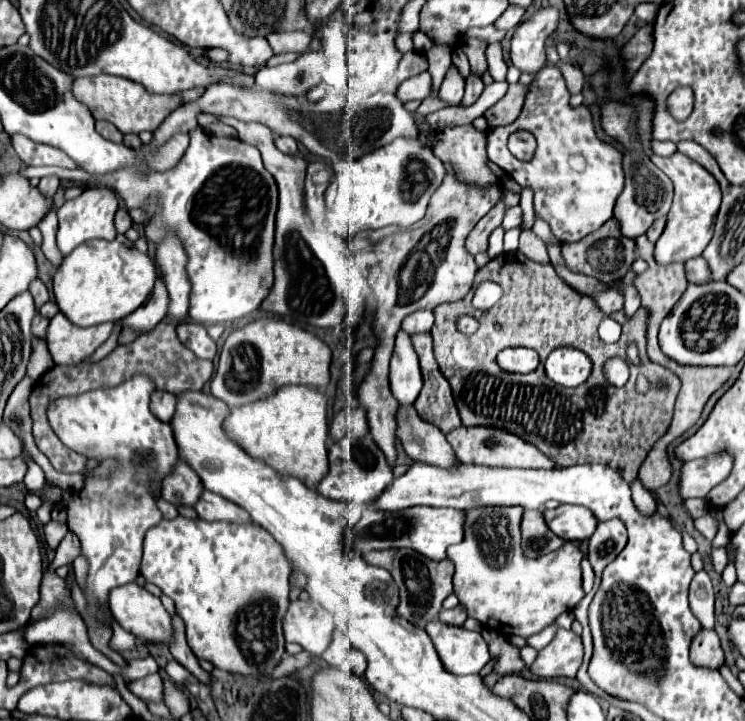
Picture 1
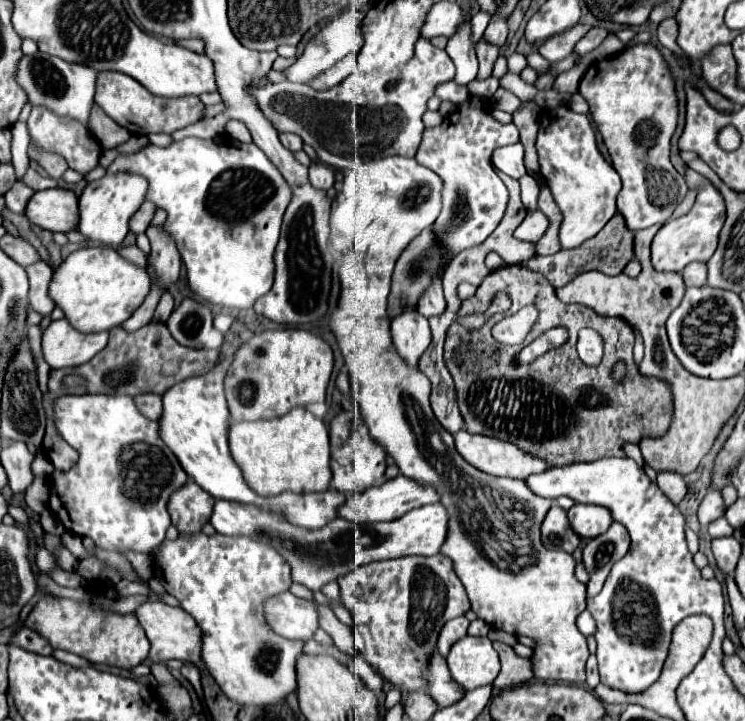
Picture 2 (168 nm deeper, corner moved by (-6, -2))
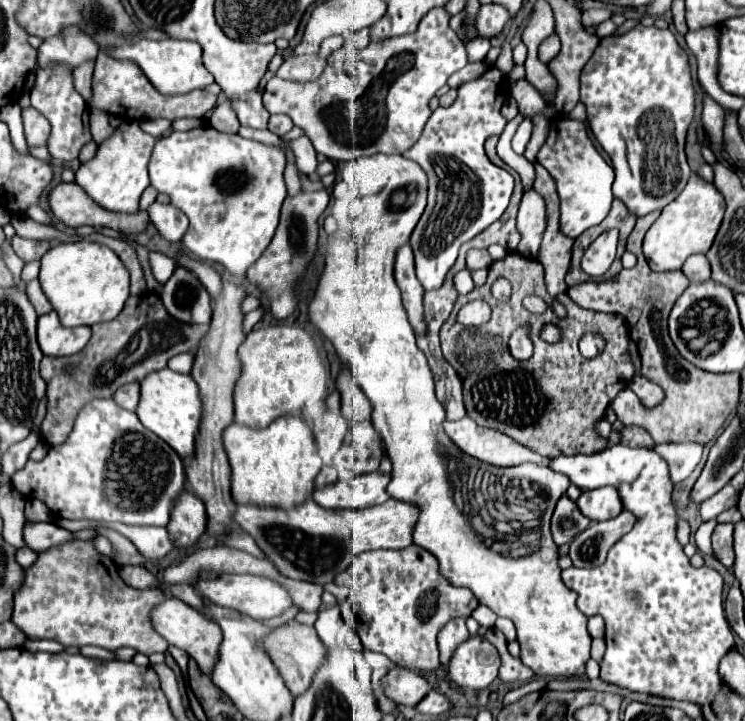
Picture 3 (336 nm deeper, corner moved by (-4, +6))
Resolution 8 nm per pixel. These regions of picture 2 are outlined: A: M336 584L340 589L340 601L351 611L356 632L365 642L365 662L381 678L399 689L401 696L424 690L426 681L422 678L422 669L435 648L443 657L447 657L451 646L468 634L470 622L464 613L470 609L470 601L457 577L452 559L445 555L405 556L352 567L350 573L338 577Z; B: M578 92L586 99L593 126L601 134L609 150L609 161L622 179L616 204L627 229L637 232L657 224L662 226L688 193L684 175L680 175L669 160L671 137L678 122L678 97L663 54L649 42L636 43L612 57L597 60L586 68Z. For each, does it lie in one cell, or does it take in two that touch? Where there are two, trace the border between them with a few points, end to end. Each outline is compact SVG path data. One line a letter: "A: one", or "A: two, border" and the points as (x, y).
A: two, border (463, 616), (454, 616), (440, 629), (437, 635), (436, 647)
B: one

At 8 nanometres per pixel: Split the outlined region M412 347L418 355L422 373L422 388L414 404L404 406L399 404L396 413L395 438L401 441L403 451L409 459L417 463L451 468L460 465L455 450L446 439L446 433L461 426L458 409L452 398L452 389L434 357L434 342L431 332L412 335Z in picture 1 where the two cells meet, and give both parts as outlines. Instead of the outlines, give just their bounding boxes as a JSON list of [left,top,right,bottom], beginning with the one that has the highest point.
[[412,332,461,434],[395,404,460,468]]

